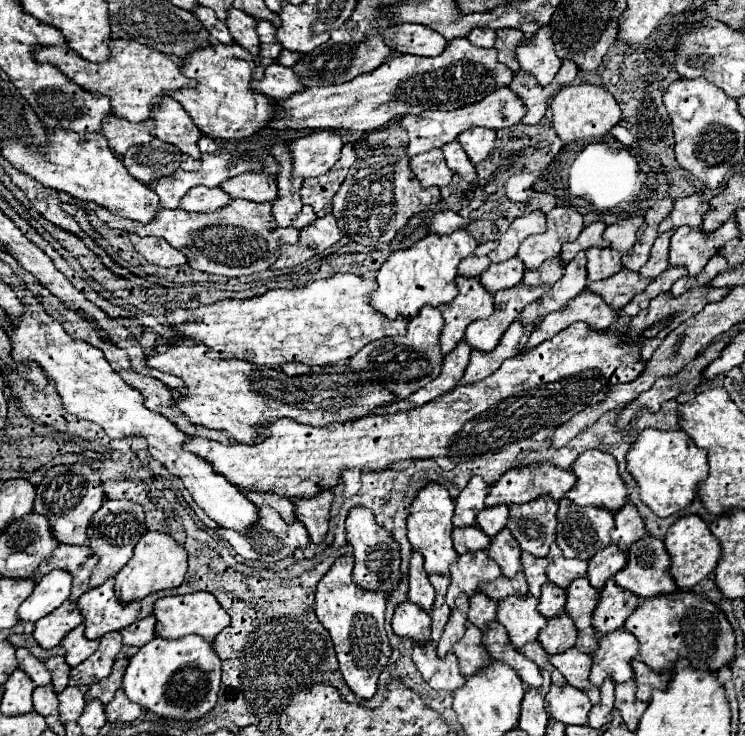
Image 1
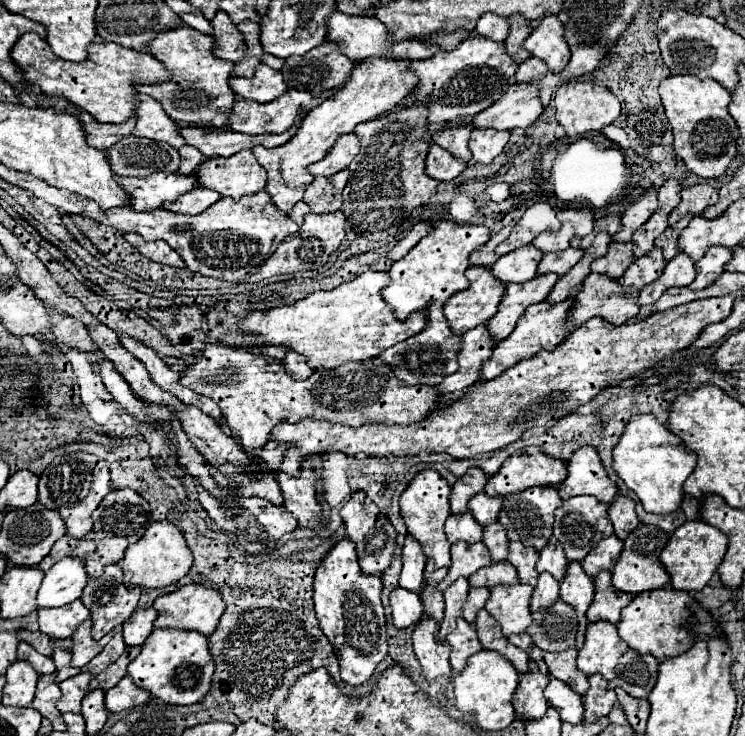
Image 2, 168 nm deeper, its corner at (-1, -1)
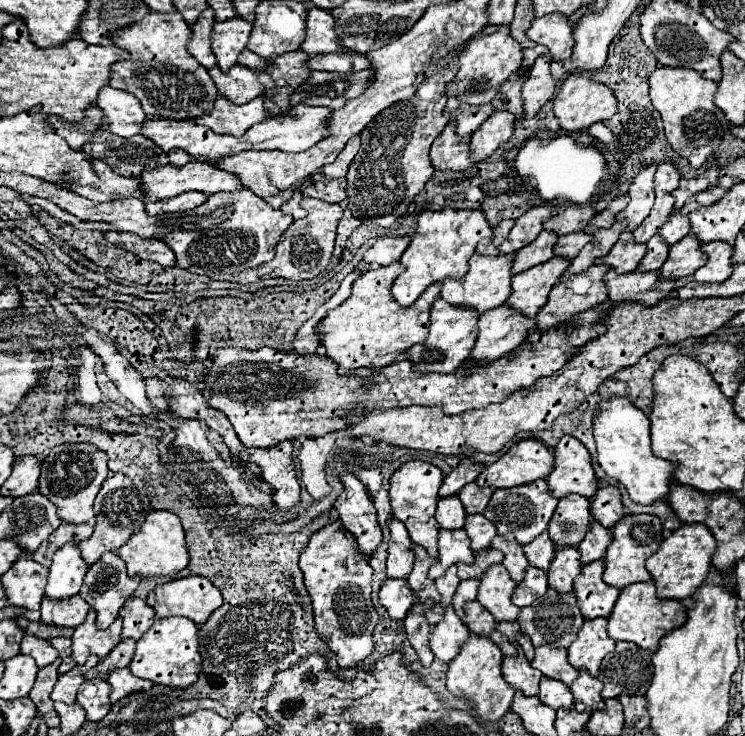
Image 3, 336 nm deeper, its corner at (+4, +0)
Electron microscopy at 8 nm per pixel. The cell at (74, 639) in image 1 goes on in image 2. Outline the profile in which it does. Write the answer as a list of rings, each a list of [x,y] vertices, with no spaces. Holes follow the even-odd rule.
[[[85,620],[77,628],[77,632],[73,634],[73,650],[71,650],[73,658],[71,658],[71,664],[79,666],[79,668],[85,666],[93,656],[97,656],[105,648],[105,644],[109,640],[111,640],[111,634],[103,636],[101,640],[93,640],[91,638],[91,620]]]

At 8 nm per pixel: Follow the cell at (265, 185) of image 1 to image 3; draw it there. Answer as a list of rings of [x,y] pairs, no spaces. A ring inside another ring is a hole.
[[[190,161],[184,167],[174,167],[172,163],[164,165],[164,167],[156,167],[152,171],[144,171],[144,175],[140,175],[140,183],[144,183],[144,197],[148,201],[158,201],[158,199],[168,199],[168,197],[176,197],[180,193],[186,191],[202,191],[202,193],[218,193],[218,191],[238,191],[242,189],[240,179],[236,179],[236,175],[222,171],[210,163],[200,163],[200,161]]]

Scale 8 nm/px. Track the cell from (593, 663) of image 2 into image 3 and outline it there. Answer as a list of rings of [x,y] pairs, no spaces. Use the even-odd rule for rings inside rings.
[[[586,619],[576,641],[568,647],[568,663],[576,669],[584,667],[590,675],[598,677],[600,663],[610,651],[614,651],[614,639],[606,633],[606,619]]]

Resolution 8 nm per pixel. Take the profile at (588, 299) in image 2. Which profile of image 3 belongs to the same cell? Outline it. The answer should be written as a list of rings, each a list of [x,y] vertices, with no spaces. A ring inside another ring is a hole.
[[[610,269],[606,273],[606,287],[608,297],[616,303],[620,301],[636,301],[644,305],[658,303],[660,299],[666,299],[674,289],[676,281],[662,281],[658,271],[634,271],[634,273],[616,273]]]

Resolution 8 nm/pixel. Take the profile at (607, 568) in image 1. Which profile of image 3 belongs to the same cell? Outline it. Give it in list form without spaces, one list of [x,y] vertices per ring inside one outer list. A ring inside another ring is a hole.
[[[598,521],[592,523],[592,527],[588,529],[588,535],[580,541],[580,561],[586,565],[586,563],[592,563],[592,561],[598,561],[598,559],[604,559],[604,551],[608,549],[608,543],[610,543],[612,535],[610,535],[610,529],[602,527]]]

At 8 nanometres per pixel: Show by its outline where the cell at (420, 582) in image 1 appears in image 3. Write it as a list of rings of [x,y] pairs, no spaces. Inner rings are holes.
[[[388,519],[390,527],[390,541],[388,541],[388,557],[386,557],[386,571],[392,579],[404,579],[412,571],[414,553],[410,551],[410,537],[402,521]]]

